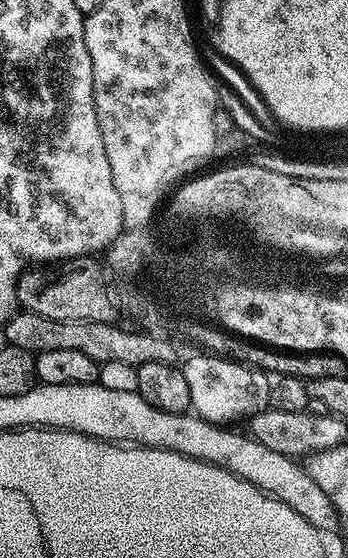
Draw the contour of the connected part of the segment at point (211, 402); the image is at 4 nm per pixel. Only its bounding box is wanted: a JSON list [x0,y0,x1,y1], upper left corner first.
[182,352,269,426]

